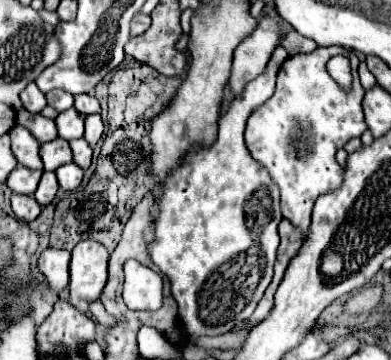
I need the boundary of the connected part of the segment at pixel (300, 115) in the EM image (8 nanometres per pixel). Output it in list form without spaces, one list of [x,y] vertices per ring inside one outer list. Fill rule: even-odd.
[[[316,47],[312,53],[298,53],[282,63],[274,95],[248,119],[246,147],[280,187],[282,217],[300,227],[304,239],[310,229],[314,201],[324,193],[336,191],[344,181],[344,171],[336,163],[336,151],[366,131],[362,97],[358,57],[344,47]],[[338,53],[346,55],[352,65],[354,81],[348,93],[326,71],[328,59]]]

